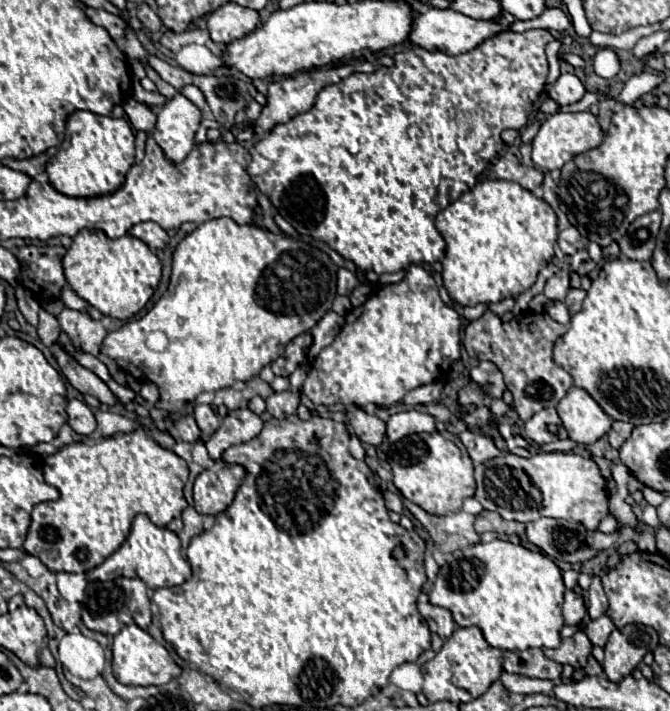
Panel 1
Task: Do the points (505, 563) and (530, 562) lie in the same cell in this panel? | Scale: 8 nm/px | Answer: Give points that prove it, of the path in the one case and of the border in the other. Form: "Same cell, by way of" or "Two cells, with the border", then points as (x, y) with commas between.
Same cell, by way of (518, 556)

